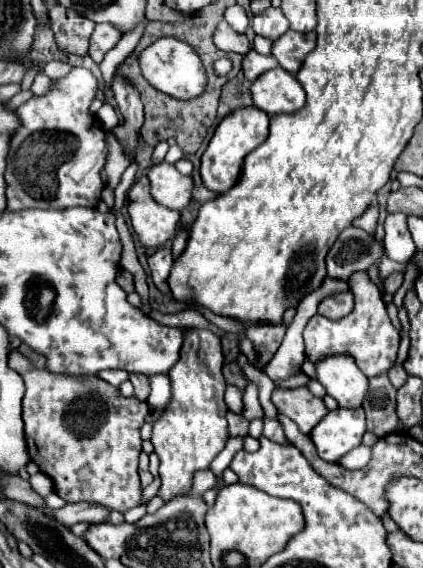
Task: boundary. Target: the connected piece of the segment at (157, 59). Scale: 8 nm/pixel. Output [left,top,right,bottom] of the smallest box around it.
[141,37,205,99]

